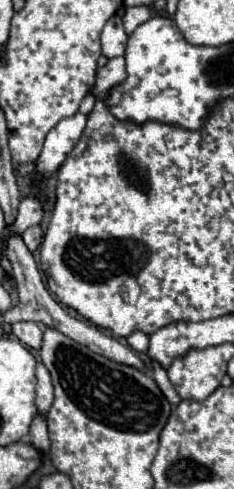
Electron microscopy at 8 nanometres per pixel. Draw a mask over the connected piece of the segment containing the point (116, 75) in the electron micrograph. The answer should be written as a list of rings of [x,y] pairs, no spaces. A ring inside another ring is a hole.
[[[118,56],[118,58],[112,58],[108,60],[106,66],[98,68],[98,74],[96,74],[96,84],[92,88],[92,94],[96,98],[102,98],[112,86],[120,84],[122,80],[126,78],[126,70],[124,70],[124,58]]]

